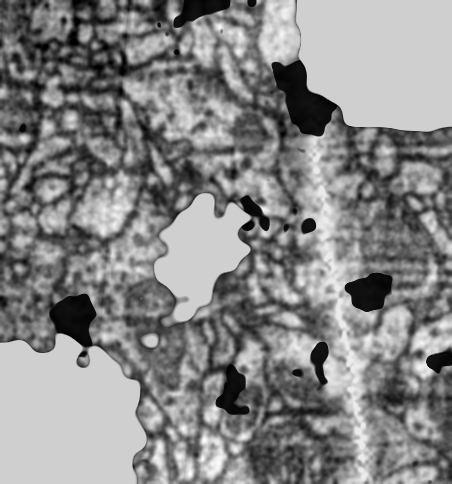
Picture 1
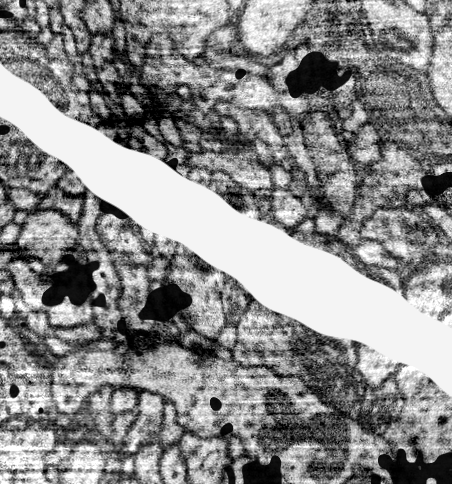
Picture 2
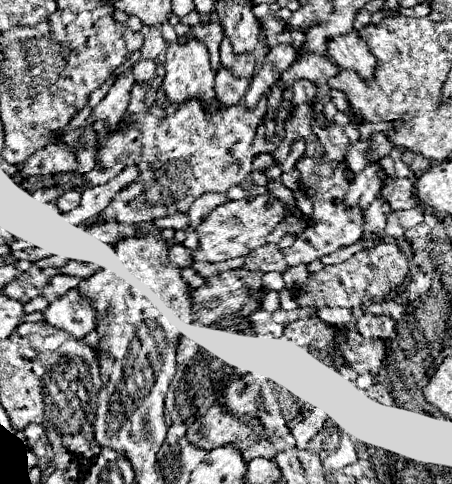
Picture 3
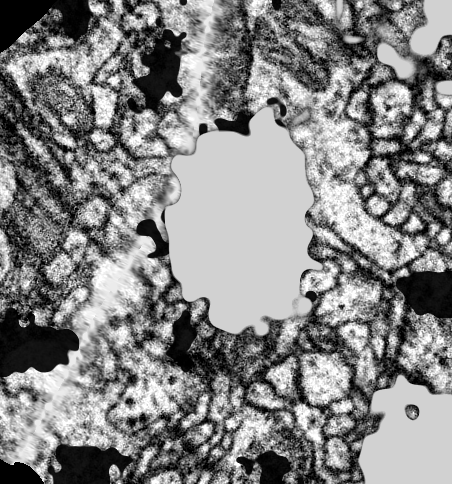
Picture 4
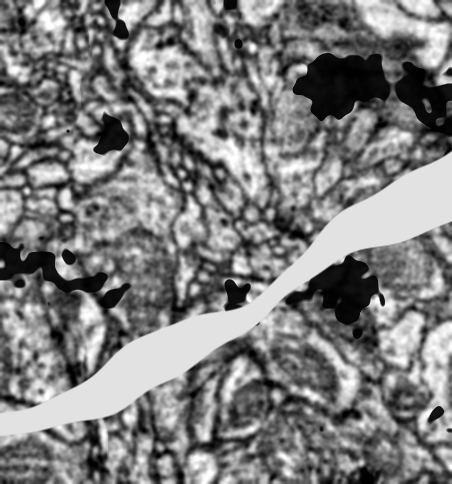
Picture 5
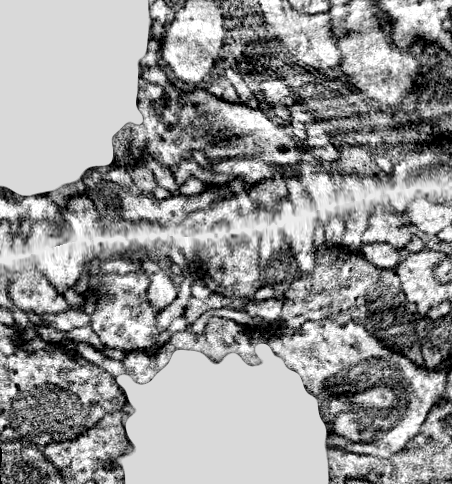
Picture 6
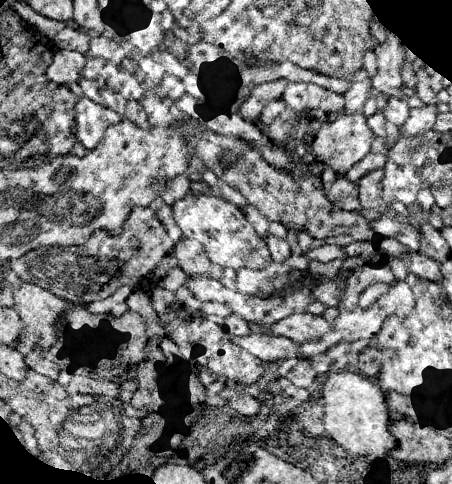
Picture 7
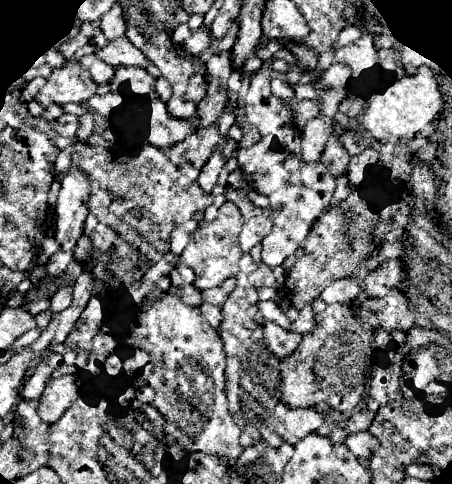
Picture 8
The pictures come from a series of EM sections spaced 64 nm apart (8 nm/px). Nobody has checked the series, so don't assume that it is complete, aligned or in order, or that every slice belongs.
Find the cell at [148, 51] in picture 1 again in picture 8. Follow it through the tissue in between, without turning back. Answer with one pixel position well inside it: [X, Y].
[281, 20]

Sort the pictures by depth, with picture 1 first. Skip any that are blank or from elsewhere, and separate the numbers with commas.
1, 5, 8, 3, 7, 2, 4, 6

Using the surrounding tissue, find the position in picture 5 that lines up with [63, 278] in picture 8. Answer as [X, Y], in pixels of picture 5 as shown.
[105, 339]

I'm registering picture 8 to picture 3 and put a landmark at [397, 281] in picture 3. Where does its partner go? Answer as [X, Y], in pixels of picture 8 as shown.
[377, 219]

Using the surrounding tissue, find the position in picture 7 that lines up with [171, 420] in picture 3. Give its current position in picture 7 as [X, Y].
[32, 259]

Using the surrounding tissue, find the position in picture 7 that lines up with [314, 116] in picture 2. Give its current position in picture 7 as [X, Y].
[249, 365]

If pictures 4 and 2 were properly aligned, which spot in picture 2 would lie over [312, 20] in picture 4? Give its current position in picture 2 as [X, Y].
[314, 472]

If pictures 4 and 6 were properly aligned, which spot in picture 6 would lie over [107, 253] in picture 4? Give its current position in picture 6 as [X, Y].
[281, 135]

